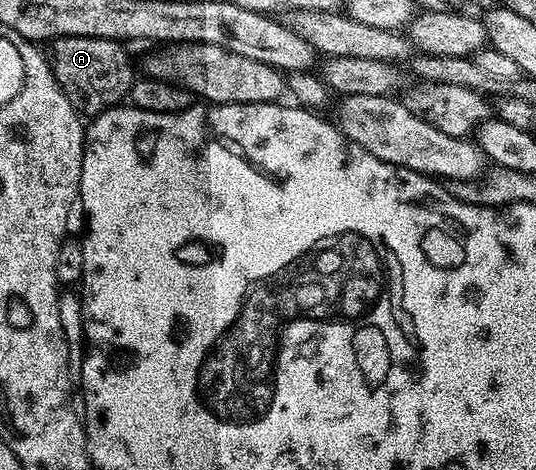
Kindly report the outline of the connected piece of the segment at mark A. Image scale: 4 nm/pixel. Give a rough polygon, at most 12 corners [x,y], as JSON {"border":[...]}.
{"border":[[116,39],[52,40],[53,76],[77,112],[129,99],[135,72]]}

